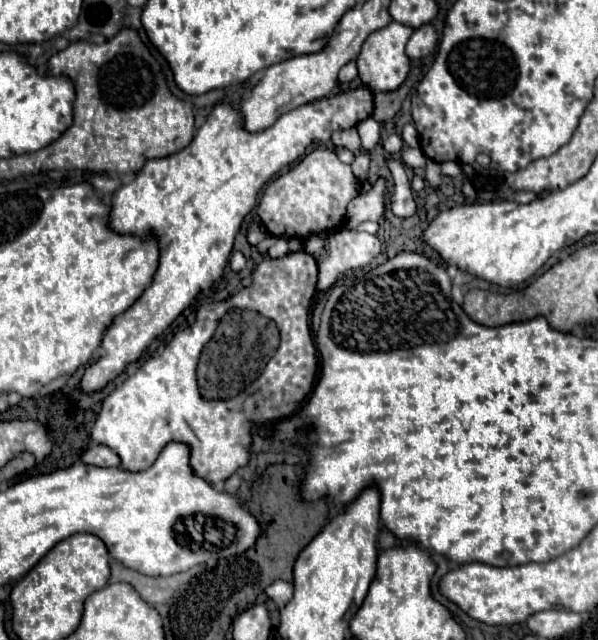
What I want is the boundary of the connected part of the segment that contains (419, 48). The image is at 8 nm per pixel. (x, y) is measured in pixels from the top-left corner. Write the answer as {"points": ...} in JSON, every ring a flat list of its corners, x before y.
{"points":[[424,24,420,28,416,28,406,44,406,54,410,60,422,60,426,58,428,54,434,52,434,46,436,46,436,30,432,24]]}

